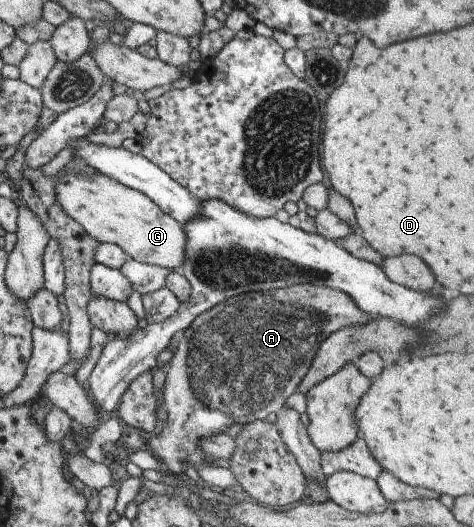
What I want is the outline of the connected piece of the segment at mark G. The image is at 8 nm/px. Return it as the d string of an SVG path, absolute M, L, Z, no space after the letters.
M74 171L64 173L54 183L54 198L61 209L75 223L78 223L82 230L91 236L98 243L112 243L119 246L124 254L141 263L158 265L170 270L178 271L181 268L184 258L185 236L181 224L174 220L169 214L162 212L147 196L137 190L128 188L114 179L102 173L94 171Z

